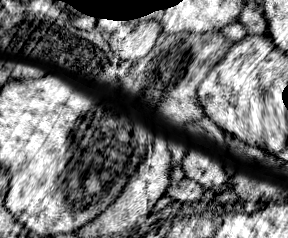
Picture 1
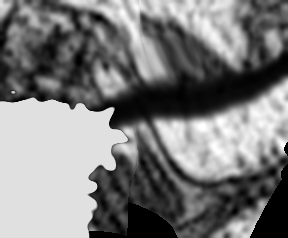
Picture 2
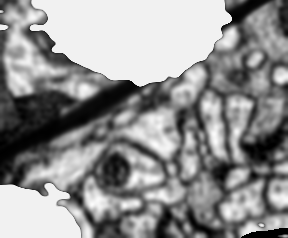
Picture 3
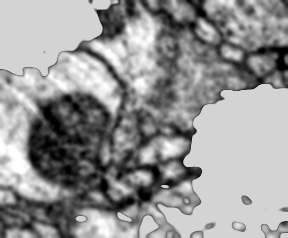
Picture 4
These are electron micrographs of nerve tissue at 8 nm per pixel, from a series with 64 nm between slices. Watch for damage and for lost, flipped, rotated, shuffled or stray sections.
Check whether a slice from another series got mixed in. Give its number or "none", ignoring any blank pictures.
3

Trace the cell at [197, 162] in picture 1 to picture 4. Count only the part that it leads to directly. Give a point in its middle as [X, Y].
[171, 171]

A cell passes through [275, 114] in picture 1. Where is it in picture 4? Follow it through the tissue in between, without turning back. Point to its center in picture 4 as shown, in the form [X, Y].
[254, 19]

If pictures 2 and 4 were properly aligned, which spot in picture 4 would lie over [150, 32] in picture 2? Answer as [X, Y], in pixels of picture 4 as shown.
[178, 179]

